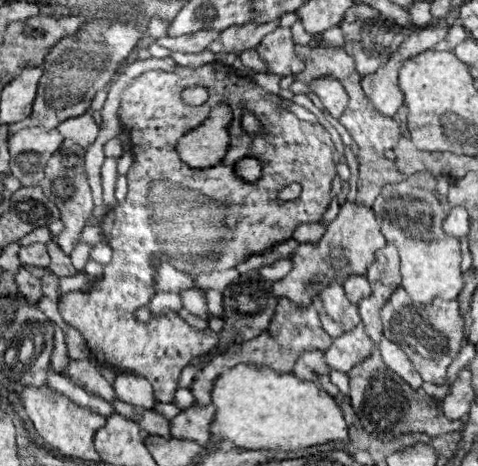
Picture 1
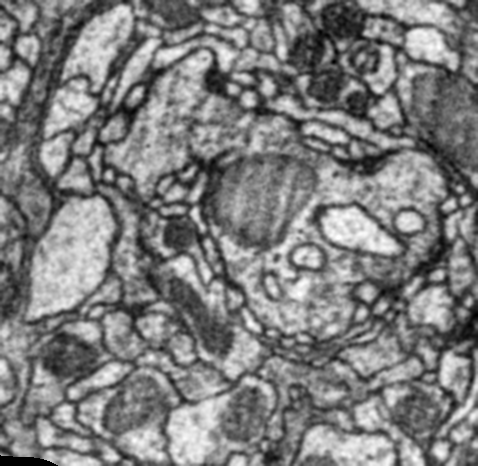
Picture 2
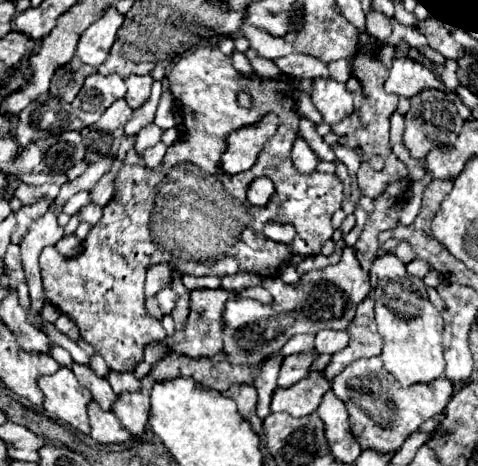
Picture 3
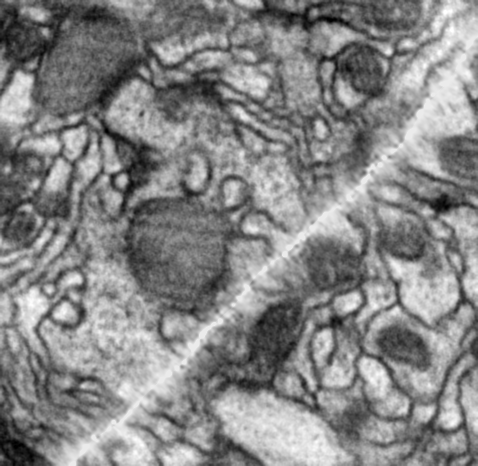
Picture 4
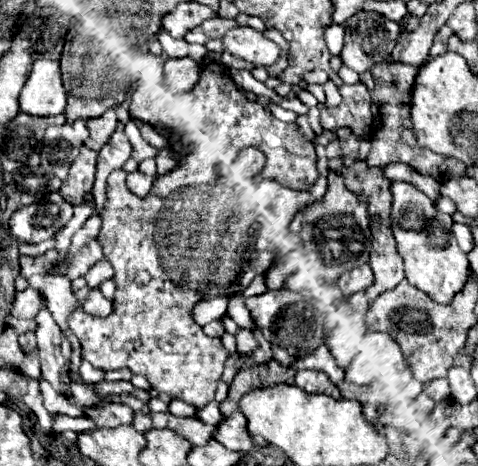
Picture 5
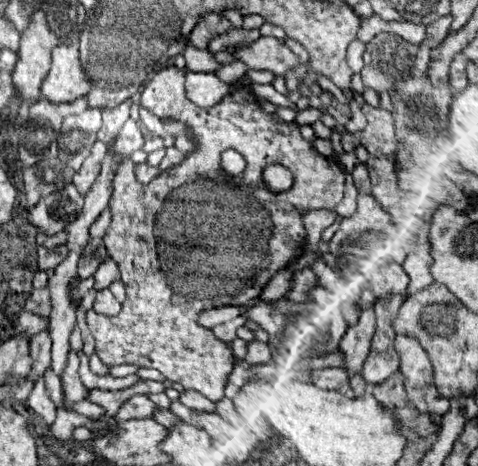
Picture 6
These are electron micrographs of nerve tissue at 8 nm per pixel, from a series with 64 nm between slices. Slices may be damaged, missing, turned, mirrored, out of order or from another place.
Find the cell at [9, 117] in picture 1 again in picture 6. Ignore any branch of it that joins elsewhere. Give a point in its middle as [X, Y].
[67, 81]

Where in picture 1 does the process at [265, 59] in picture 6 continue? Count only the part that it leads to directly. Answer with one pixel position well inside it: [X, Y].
[278, 50]

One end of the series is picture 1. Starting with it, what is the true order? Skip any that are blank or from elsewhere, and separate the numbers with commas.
1, 2, 3, 4, 5, 6

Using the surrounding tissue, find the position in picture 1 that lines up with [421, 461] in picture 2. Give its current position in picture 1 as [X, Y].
[424, 29]

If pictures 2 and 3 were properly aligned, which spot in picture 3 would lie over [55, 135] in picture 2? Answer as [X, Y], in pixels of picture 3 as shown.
[85, 413]

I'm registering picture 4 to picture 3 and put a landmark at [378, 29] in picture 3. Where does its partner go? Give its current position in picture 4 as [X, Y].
[280, 2]

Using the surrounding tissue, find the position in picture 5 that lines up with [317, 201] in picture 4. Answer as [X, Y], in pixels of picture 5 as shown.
[328, 164]

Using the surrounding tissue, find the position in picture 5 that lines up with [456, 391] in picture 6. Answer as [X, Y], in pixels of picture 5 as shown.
[428, 376]

